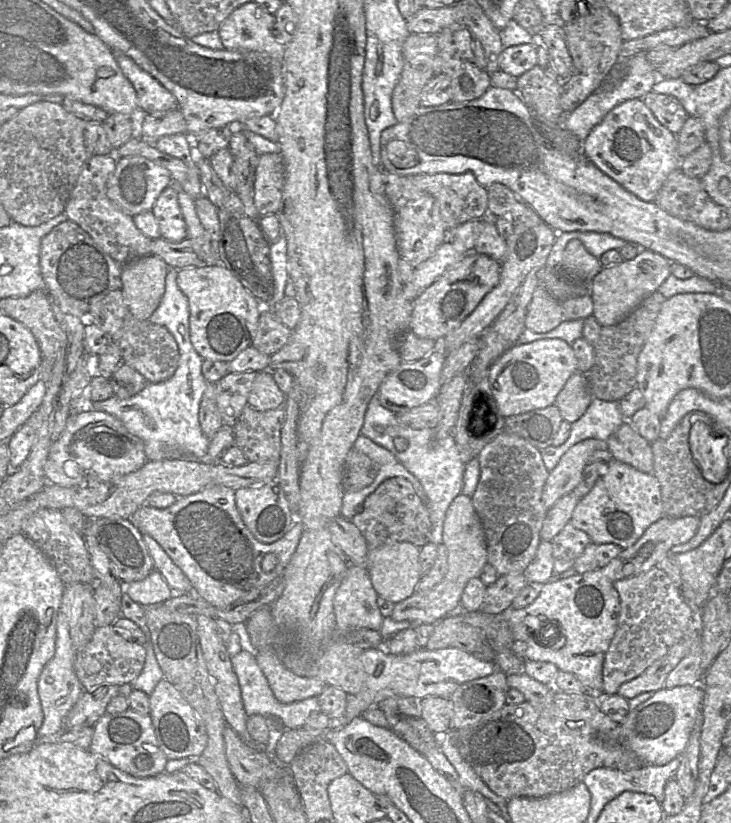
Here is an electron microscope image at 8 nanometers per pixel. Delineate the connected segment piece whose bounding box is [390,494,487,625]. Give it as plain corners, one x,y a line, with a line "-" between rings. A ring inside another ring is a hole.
459,494
449,505
444,523
442,544
447,548
447,572
436,586
415,591
409,598
394,604
390,618
394,621
419,621
435,625
461,602
461,596
468,581
479,578
487,564
486,538
480,518
470,496

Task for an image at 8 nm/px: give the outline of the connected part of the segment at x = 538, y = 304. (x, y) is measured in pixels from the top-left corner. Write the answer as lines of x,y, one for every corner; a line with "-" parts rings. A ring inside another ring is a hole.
539,284
528,305
525,327
537,333
544,333
555,329
565,319
562,303

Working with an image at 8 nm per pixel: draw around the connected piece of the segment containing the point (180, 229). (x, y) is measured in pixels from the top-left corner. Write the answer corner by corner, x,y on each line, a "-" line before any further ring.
174,182
166,187
155,200
151,209
160,229
160,237
171,242
179,242
187,237
187,227
183,219

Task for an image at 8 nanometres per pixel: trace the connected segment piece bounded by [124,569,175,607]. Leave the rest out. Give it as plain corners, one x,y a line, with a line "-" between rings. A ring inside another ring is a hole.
156,569
143,580
124,584
125,593
144,607
163,603
175,593

